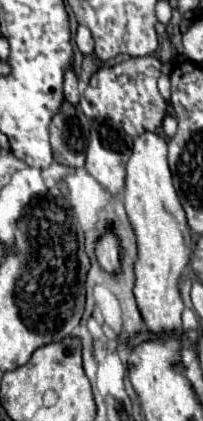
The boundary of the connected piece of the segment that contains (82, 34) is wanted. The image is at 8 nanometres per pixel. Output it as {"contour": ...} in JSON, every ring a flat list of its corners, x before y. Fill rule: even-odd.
{"contour":[[78,26,76,30,76,36,74,36,74,42,78,46,78,50,82,54,90,54,92,48,94,48,94,42,92,42,92,36,90,36,90,30,84,28,84,26]]}

